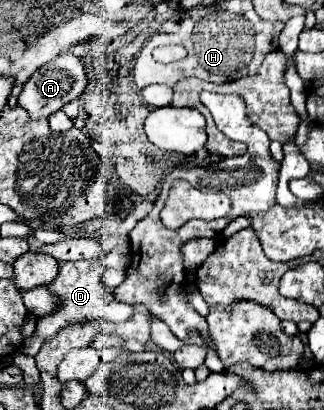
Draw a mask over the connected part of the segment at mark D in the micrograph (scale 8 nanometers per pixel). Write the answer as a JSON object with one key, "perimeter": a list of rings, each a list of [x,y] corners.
{"perimeter":[[[117,248],[113,252],[103,254],[97,260],[63,262],[57,278],[49,286],[49,292],[59,298],[57,308],[55,308],[55,312],[37,318],[35,334],[23,342],[23,352],[29,356],[35,356],[49,338],[53,338],[59,330],[73,326],[73,324],[83,324],[83,322],[91,322],[91,320],[105,320],[105,322],[113,322],[113,324],[127,322],[133,316],[133,308],[129,304],[115,300],[115,296],[109,294],[105,290],[105,286],[101,284],[101,274],[103,274],[105,266],[127,266],[127,264],[123,264],[125,260],[129,262],[129,248]]]}

